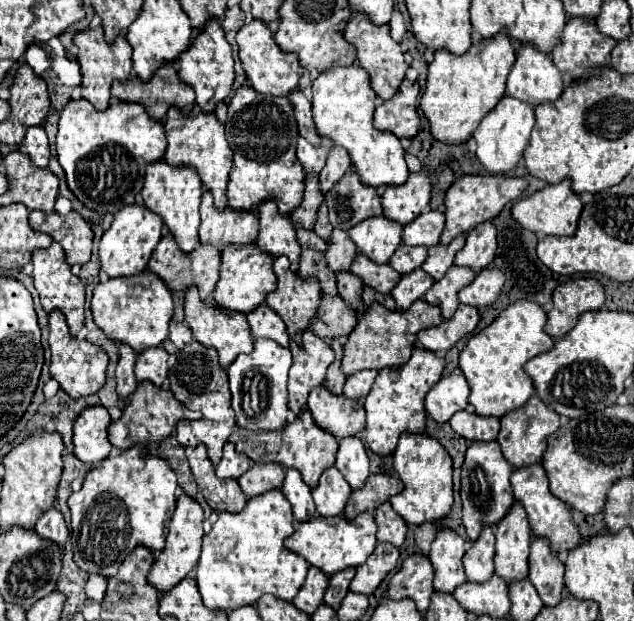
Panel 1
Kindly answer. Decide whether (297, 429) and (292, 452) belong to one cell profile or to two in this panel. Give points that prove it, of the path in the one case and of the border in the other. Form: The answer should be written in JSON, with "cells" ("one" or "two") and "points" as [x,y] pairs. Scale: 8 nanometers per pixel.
{"cells":"one","points":[[296,441]]}

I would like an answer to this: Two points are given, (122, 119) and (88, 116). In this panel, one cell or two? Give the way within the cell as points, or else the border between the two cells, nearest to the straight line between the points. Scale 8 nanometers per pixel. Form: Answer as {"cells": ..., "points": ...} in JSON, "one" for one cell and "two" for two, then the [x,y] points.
{"cells":"one","points":[[104,122]]}

